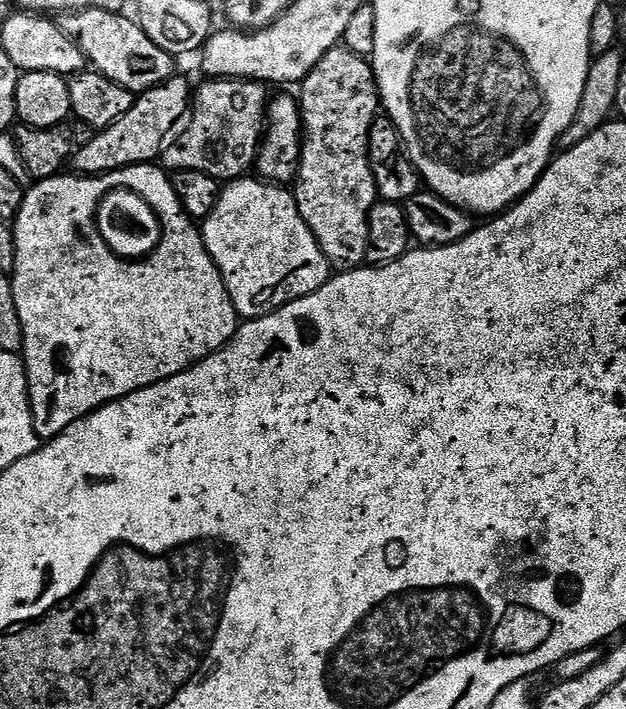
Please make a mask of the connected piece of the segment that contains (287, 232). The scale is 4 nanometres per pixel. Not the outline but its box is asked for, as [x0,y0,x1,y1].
[202,178,330,318]

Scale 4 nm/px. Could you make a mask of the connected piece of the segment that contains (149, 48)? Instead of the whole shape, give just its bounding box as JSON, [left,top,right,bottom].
[58,10,177,94]

